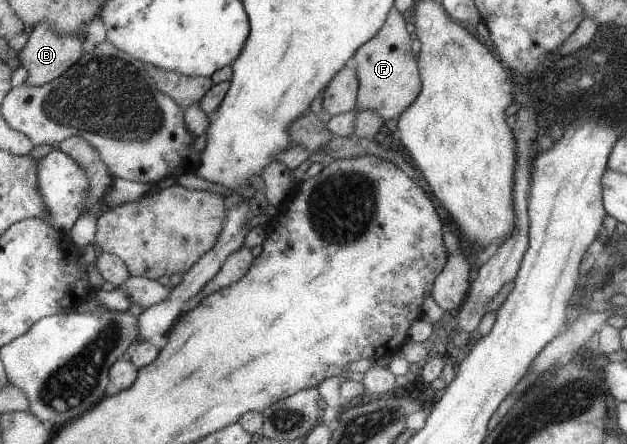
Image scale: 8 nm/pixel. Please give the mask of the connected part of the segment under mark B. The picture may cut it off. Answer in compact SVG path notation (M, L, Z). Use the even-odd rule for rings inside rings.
M46 23L35 25L24 46L18 52L20 66L24 67L27 73L23 83L26 85L44 85L44 83L55 80L56 77L66 72L71 65L74 65L79 60L80 55L83 55L82 45L76 36L74 33L72 35L60 35L60 33L56 33L56 29L52 29Z

